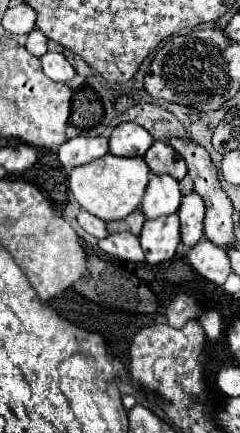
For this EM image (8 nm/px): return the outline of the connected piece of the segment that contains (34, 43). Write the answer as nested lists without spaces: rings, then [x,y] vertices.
[[[33,30],[33,32],[29,32],[29,36],[27,36],[25,48],[27,48],[33,56],[41,58],[41,56],[47,52],[47,38],[45,38],[39,30]]]

